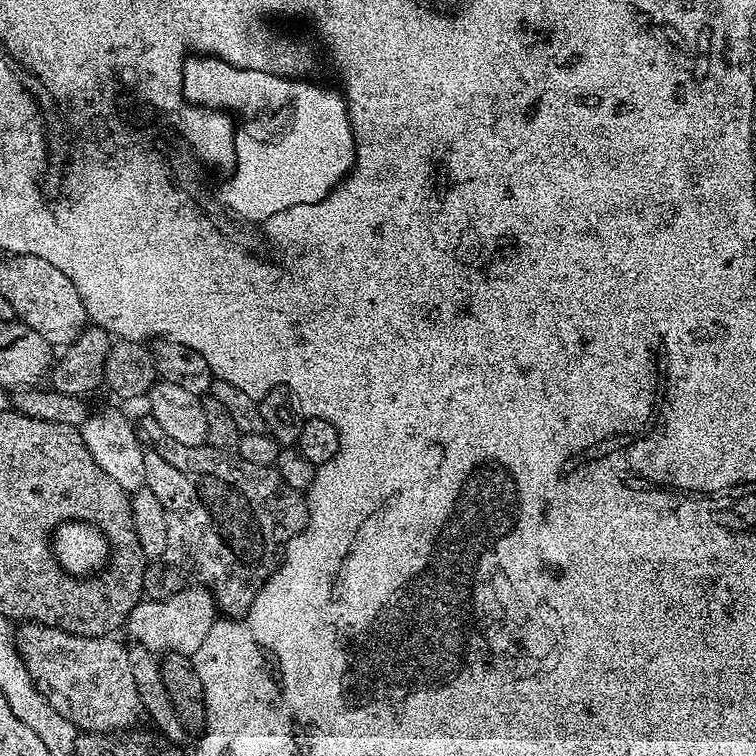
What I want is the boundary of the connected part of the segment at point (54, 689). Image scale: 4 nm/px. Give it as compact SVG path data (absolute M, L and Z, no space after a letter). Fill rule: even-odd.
M24 622L19 625L14 639L22 662L38 691L44 695L46 702L50 702L50 706L54 706L54 710L58 710L58 714L62 714L62 718L66 718L81 733L119 733L121 730L131 729L128 727L136 719L141 719L138 686L134 686L134 677L130 671L128 648L120 645L115 635L79 636L54 626Z

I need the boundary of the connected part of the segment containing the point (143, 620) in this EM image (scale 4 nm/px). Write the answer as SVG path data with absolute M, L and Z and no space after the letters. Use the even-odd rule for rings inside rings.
M189 586L175 592L165 600L141 599L130 610L126 632L135 643L157 654L177 652L182 655L195 655L200 651L202 642L208 640L208 634L218 618L218 609L212 593L203 586Z

